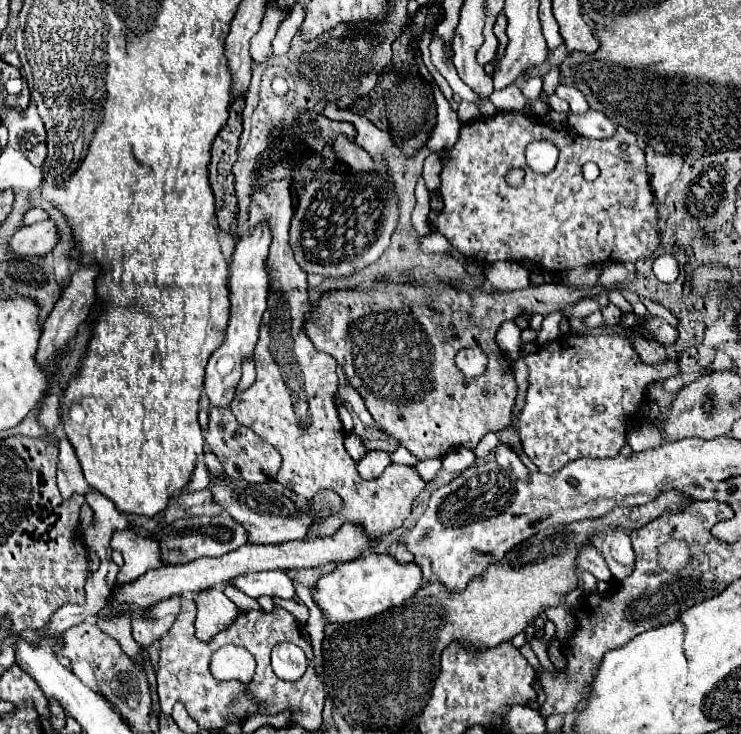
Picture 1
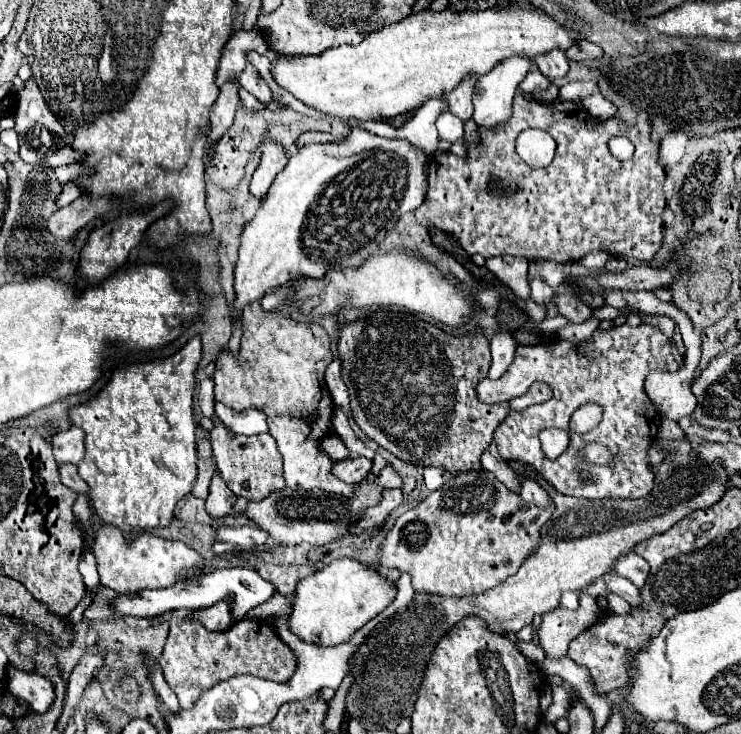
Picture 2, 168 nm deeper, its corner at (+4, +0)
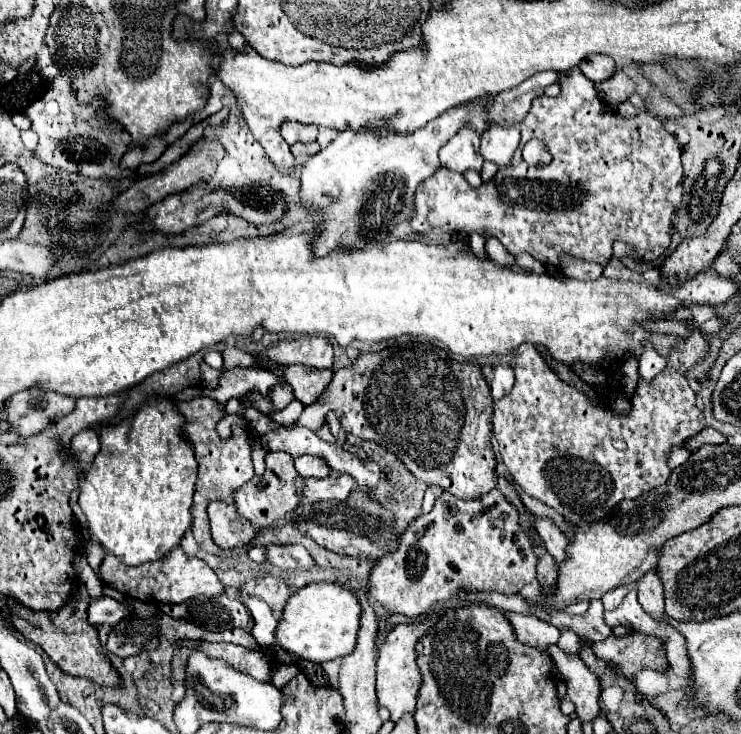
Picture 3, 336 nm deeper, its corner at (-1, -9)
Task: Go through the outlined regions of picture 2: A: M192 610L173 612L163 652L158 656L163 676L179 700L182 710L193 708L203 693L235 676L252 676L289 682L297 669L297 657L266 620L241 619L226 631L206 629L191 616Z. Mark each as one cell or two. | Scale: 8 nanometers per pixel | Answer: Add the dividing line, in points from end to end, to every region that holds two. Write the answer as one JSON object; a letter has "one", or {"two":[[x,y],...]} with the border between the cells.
{"A":"one"}

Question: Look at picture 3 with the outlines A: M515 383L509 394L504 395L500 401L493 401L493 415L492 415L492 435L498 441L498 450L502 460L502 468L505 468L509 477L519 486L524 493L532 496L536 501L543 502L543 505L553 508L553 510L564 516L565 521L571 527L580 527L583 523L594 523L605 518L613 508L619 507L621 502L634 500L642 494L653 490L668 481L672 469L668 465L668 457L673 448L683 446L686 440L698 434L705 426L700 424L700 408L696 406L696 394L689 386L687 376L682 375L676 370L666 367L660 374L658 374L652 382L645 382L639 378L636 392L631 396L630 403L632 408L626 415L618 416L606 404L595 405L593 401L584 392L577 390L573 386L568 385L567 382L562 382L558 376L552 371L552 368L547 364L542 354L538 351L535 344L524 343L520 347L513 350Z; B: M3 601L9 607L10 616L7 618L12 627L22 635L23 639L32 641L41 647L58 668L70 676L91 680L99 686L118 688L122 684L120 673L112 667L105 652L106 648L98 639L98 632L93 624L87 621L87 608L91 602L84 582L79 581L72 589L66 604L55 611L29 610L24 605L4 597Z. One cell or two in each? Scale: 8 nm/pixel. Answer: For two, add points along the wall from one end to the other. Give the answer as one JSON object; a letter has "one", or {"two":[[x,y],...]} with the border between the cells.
{"A":"one","B":"one"}

